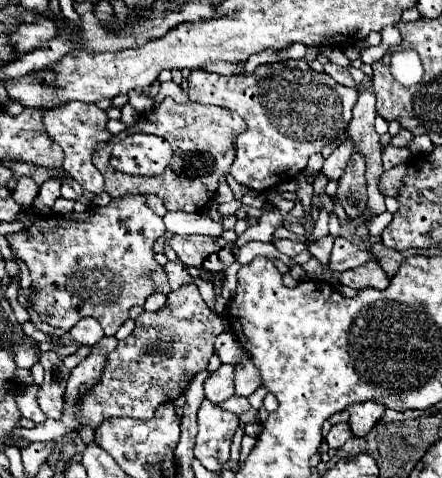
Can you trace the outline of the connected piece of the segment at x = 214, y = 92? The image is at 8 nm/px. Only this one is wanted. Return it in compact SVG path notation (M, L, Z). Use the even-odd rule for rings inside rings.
M303 59L265 63L265 65L259 65L259 69L251 75L241 73L241 75L231 75L231 77L195 69L189 75L189 87L191 87L189 99L193 103L227 107L227 109L237 111L245 119L247 133L241 133L241 137L237 139L237 155L235 155L235 161L233 161L229 173L239 183L247 185L253 191L265 191L265 189L275 187L277 183L283 183L283 181L297 177L301 173L301 169L305 169L307 159L313 153L321 153L325 145L329 145L331 141L345 135L347 125L351 121L351 109L353 109L357 95L359 95L357 89L339 85L327 73L313 71L309 67L309 63Z

